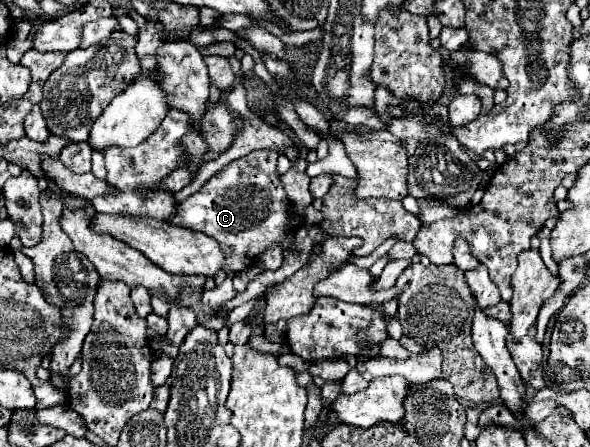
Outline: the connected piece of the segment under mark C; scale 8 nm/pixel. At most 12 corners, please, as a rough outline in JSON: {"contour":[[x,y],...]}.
{"contour":[[275,150],[233,160],[167,222],[215,238],[225,272],[275,242],[291,204]]}

